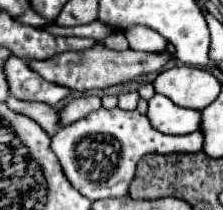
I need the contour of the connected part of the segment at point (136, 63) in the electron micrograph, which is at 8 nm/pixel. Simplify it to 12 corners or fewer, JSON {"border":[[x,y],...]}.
{"border":[[102,42],[28,60],[72,90],[108,88],[158,72],[166,54],[116,52]]}

